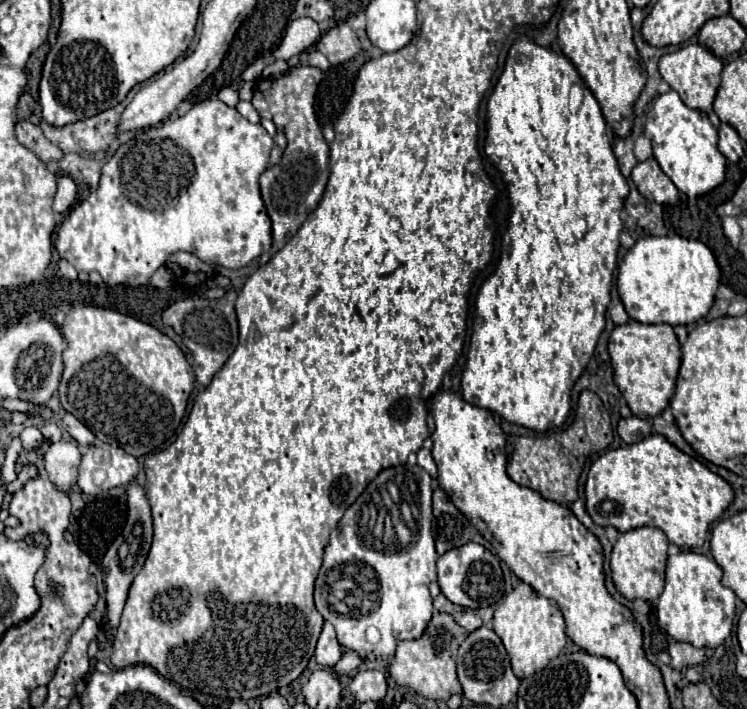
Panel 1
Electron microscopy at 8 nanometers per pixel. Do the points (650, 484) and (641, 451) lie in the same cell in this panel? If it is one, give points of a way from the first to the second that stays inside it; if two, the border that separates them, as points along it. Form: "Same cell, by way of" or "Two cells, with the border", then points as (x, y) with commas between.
Same cell, by way of (641, 467), (645, 463)

